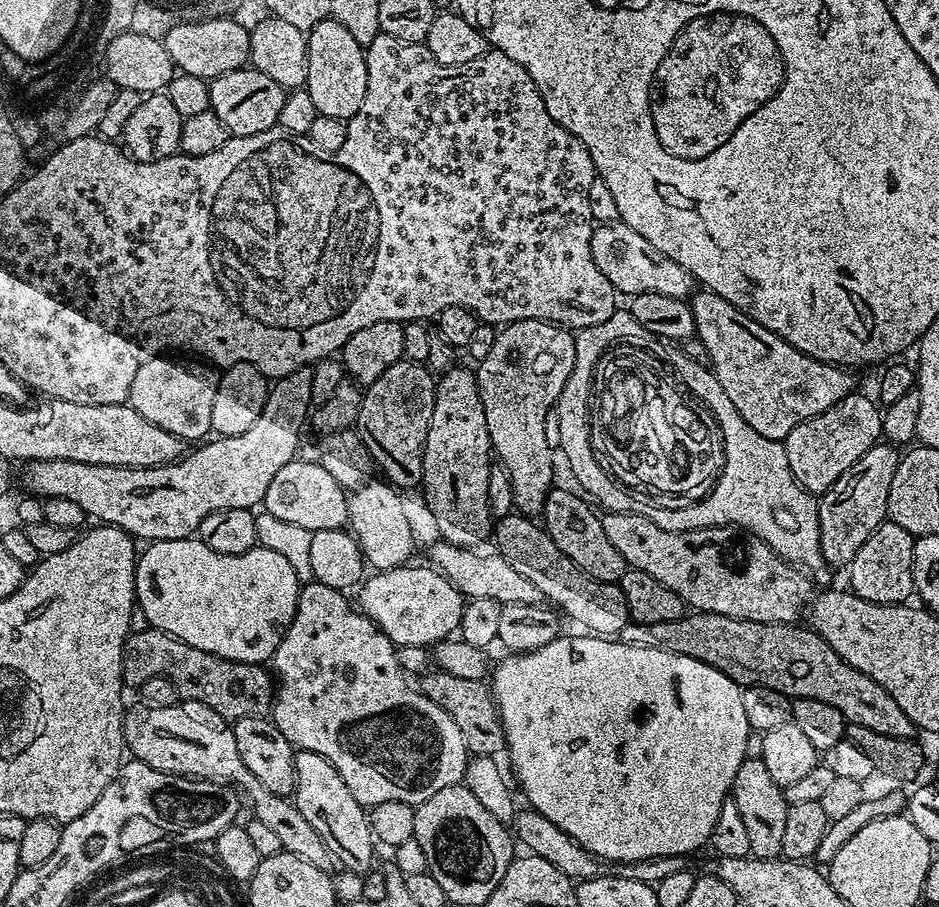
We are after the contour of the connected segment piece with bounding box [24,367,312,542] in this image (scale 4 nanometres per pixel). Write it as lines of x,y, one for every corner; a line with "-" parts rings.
307,367
299,368
288,376
279,377
269,387
262,414
258,422
254,422
254,426
246,430
246,434
209,439
193,447
196,448
193,452
191,449
172,464
163,464
157,468
123,468
69,460
30,460
27,461
25,468
28,469
24,472
24,484
28,487
25,489
41,498
70,498
70,502
82,506
85,517
92,519
93,516
96,519
93,521
100,524
122,528
140,542
186,540
199,529
202,518
214,514
214,510
255,509
263,501
274,474
278,474
278,470
282,470
286,462
297,459
300,427
309,419
311,404
312,374

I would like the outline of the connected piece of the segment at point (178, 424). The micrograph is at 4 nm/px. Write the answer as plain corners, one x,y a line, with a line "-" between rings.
163,355
154,356
138,366
134,382
130,382
127,403
138,410
146,422
154,422
154,426
170,430
170,434
181,436
185,442
203,441
212,432
210,410
214,410
214,394
220,385
220,376
212,373
211,367
191,372
176,360
164,359

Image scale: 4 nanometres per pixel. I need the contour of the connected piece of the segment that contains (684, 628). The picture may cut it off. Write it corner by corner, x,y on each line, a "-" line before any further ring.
689,611
682,618
674,622
650,622
649,624
628,623
619,634
618,639
634,646
646,646
654,650
666,650
686,658
698,658
714,670
722,670
735,684
747,686
761,684
770,690
778,690
789,698
800,697
802,699
817,699
835,710
840,710
848,724
866,726
866,730
878,730
878,734
890,734
898,738
909,738
913,735
914,726
910,718
906,718
906,710
874,682
866,674
854,670
844,661
837,652
824,641
811,627
795,628
795,623
786,624
763,624
762,622
750,622
730,618
726,614
714,614
713,612

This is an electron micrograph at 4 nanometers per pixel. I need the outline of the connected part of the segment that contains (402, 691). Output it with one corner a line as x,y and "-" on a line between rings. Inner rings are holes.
315,582
305,583
301,587
294,618
288,629
284,631
284,637
280,639
278,650
270,661
270,668
274,673
274,695
270,705
270,719
278,730
282,730
282,734
290,741
293,749
322,754
322,758
326,758
326,762
330,762
330,766
334,766
334,770
338,770
338,774
342,774
342,782
346,782
346,786
350,786
350,794
354,794
354,798
360,804
365,806
371,806
378,802
406,802
413,806
421,804
426,798
438,794
438,790
463,781
470,753
464,744
462,730
458,730
458,726
454,726
454,718
450,718
450,714
446,714
446,710
442,710
442,706
430,702
430,698
426,698
420,693
419,687
412,685
411,688
408,685
409,677
395,658
397,645
393,644
390,638
386,638
386,634
374,621
357,610
353,601
351,604
344,596
347,595
339,588
322,586
-
312,664
328,665
318,669
317,672
312,672

